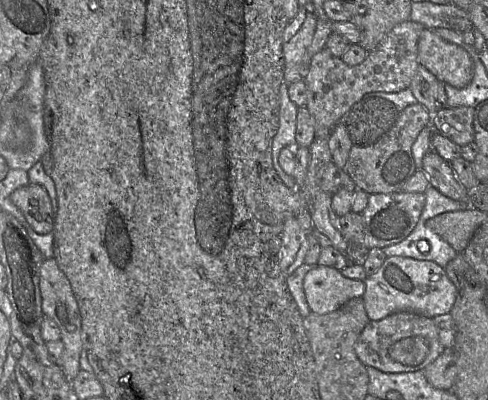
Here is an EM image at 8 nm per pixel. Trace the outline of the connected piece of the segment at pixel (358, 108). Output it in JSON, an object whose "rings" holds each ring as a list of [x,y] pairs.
{"rings":[[[370,92],[358,100],[342,117],[339,123],[343,123],[347,129],[350,139],[355,146],[369,146],[380,140],[394,125],[400,111],[390,100],[379,97],[380,92]]]}

